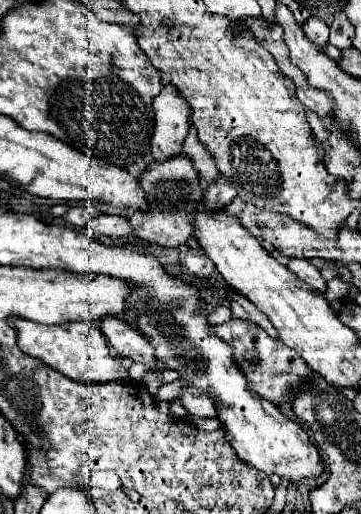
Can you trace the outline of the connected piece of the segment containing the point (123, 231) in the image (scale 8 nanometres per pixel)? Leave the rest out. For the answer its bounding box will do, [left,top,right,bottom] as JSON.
[88,215,132,239]

